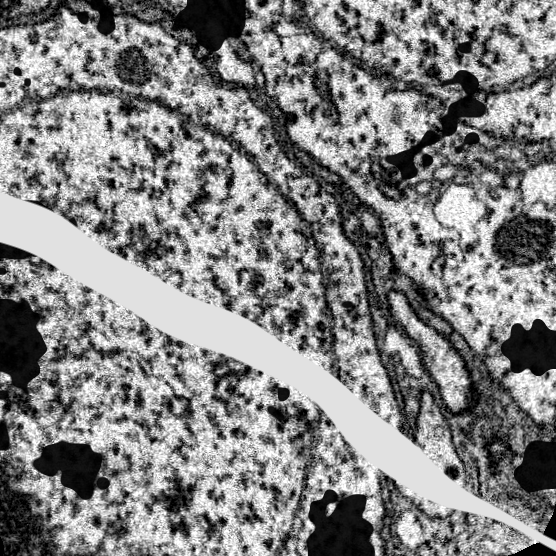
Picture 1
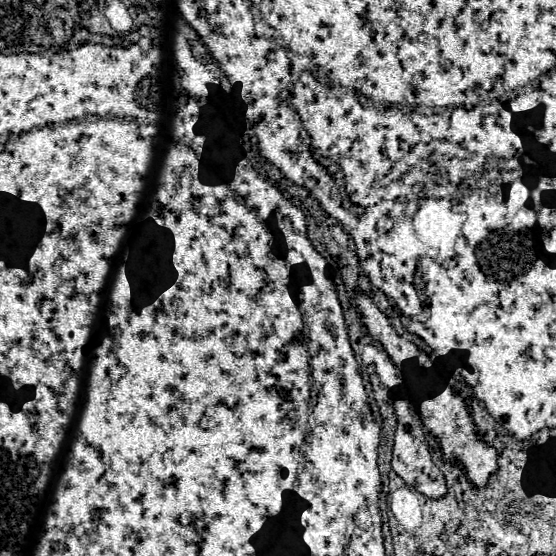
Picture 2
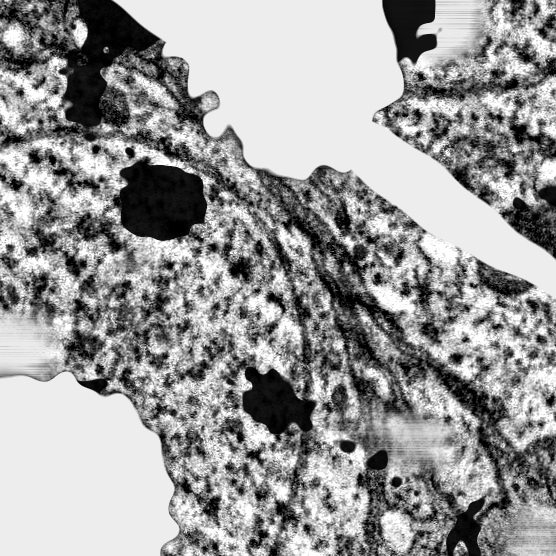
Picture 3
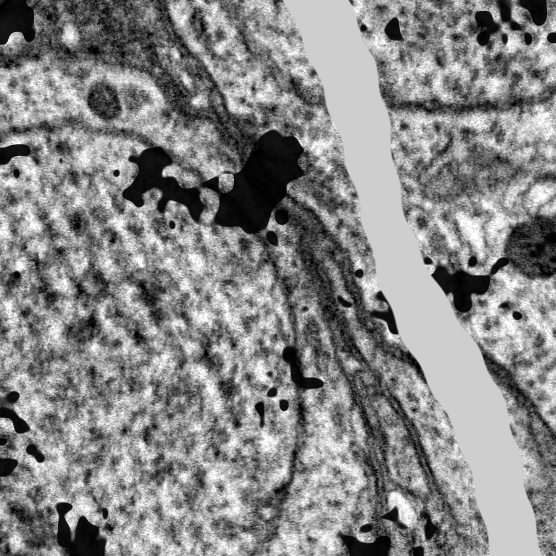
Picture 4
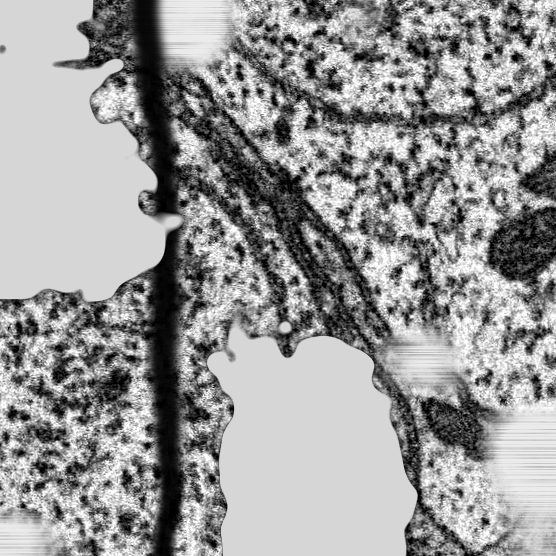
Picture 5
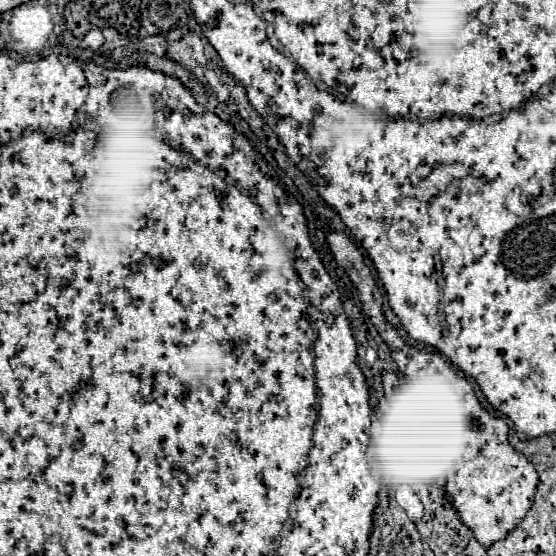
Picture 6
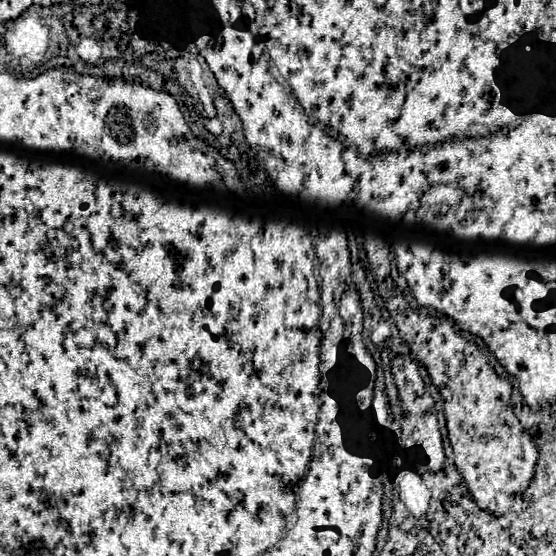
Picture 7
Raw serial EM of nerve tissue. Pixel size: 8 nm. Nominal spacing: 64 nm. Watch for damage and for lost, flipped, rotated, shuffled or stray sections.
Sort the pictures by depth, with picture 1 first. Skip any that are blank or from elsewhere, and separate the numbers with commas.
1, 2, 3, 4, 7, 6, 5

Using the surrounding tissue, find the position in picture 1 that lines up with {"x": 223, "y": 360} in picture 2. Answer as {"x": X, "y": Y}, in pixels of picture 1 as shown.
{"x": 231, "y": 381}

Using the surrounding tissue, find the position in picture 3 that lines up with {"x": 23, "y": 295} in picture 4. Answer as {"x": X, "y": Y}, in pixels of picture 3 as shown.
{"x": 21, "y": 311}

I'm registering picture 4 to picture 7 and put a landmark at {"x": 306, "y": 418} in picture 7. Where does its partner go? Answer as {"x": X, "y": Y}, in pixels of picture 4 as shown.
{"x": 285, "y": 431}

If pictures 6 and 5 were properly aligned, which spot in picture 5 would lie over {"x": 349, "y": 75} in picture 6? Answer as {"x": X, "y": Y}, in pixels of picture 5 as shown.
{"x": 317, "y": 74}

